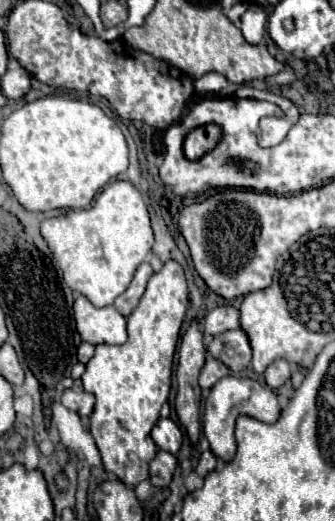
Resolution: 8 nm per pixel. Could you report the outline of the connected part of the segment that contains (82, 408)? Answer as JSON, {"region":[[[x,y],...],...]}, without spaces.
{"region":[[[66,390],[62,394],[62,404],[76,412],[84,422],[90,418],[92,410],[94,410],[94,396],[88,392],[74,392],[74,390]]]}

